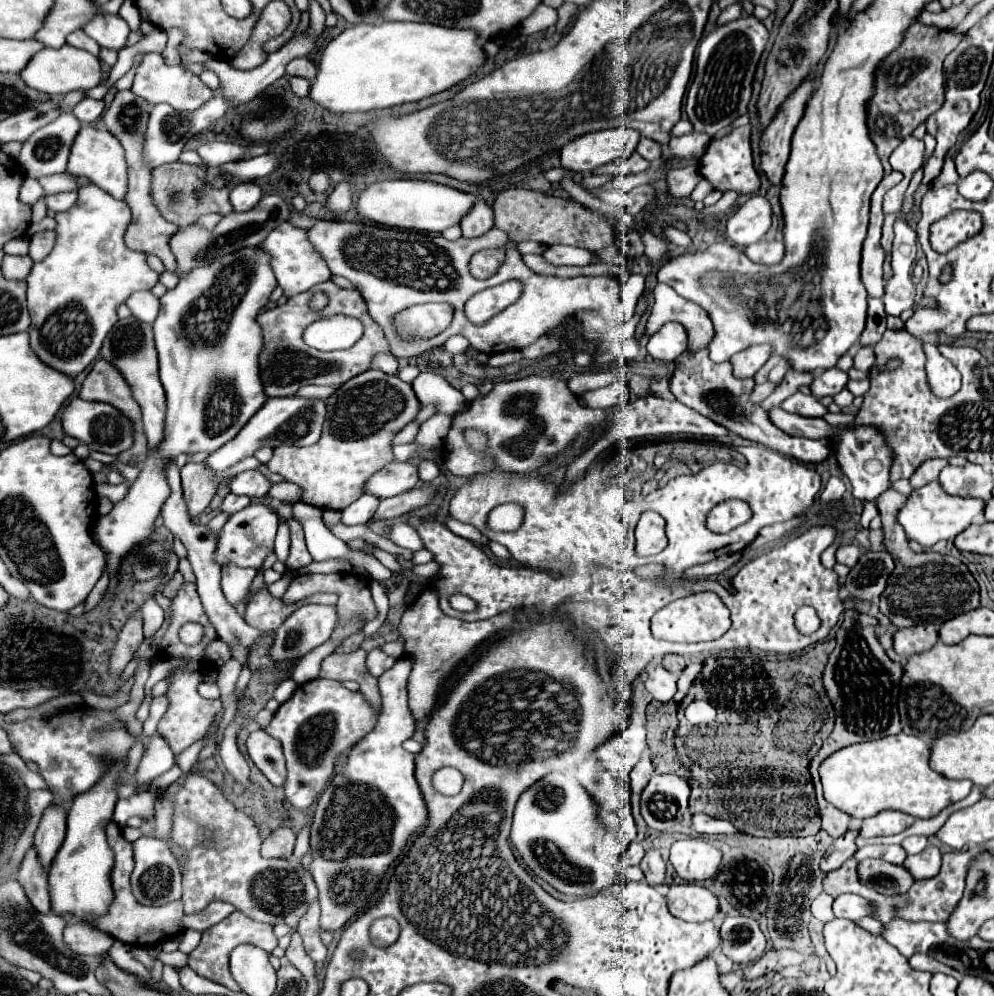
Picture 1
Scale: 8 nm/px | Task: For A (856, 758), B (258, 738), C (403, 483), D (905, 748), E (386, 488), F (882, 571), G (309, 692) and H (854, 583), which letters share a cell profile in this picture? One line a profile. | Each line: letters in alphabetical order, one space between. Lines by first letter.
A D
B
C E
F H
G

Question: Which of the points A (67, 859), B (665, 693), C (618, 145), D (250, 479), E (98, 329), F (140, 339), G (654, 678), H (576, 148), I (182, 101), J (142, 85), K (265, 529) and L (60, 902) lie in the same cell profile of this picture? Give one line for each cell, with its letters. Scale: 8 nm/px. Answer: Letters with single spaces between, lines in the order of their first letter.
A L
B G
C H
D
E
F
I J
K

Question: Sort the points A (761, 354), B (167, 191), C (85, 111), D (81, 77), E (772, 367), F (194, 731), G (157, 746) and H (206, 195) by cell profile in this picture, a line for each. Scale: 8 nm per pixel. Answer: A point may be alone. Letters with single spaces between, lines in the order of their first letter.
A
B H
C
D
E
F
G

